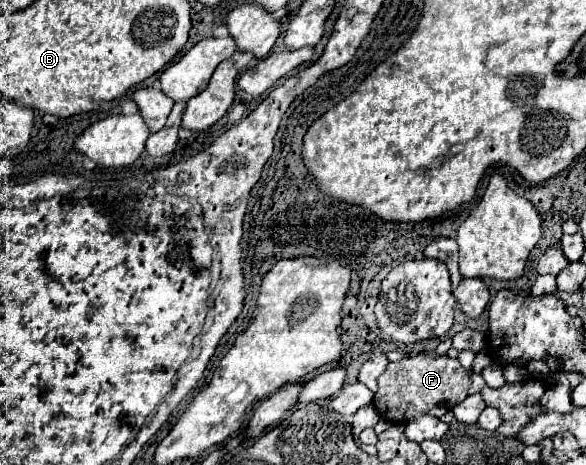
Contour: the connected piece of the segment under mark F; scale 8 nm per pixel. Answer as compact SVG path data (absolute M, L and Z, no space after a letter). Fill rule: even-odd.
M420 352L386 366L378 378L378 394L374 396L374 406L384 420L400 424L408 418L414 418L416 414L432 414L440 418L468 396L468 388L470 374L456 358Z

